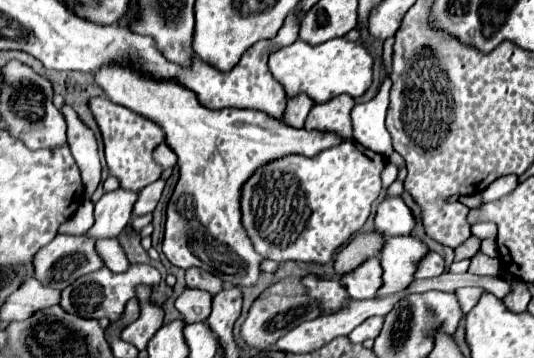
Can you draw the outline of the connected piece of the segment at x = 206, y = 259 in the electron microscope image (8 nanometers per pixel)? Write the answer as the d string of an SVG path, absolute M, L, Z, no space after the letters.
M110 62L98 68L94 80L108 100L156 122L164 130L166 144L178 156L180 178L166 208L164 256L182 270L198 266L220 276L224 284L254 286L262 256L252 248L240 222L240 186L248 180L248 174L252 174L256 166L264 166L264 162L284 154L316 156L326 148L338 146L344 138L334 132L296 130L258 110L204 108L196 92L180 82L156 80L124 62Z

